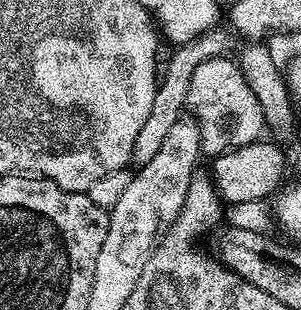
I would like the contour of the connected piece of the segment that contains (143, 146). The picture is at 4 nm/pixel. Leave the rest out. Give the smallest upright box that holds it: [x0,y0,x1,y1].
[132,27,230,166]

